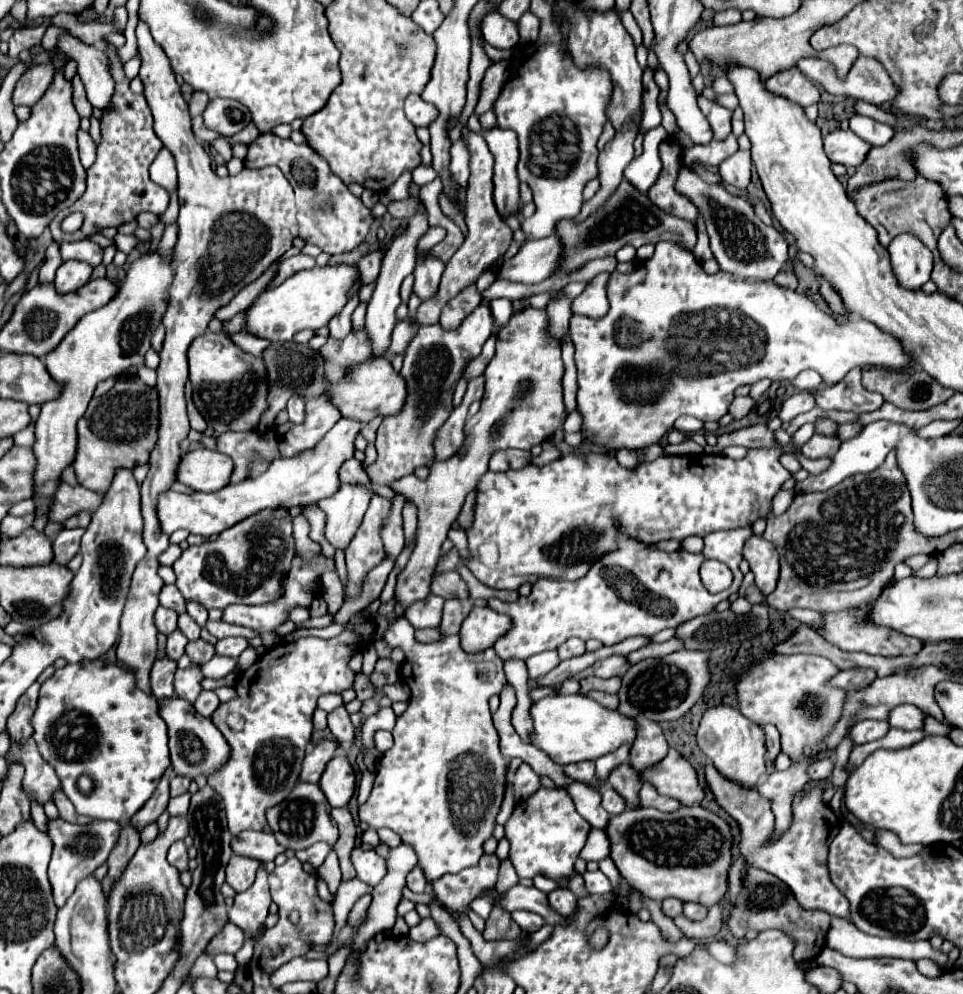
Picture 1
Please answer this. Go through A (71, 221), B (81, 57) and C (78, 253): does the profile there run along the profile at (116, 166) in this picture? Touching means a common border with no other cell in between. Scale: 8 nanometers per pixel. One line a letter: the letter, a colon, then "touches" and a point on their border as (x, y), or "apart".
A: touches (74, 230)
B: touches (111, 76)
C: touches (74, 240)

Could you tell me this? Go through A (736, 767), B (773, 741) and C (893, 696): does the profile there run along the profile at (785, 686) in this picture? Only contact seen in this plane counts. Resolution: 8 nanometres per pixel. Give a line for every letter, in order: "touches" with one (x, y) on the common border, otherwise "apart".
A: touches (747, 717)
B: touches (778, 731)
C: touches (835, 721)

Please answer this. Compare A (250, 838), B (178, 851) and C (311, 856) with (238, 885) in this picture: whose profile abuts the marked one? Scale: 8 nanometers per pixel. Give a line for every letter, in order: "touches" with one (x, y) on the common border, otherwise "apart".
A: touches (248, 857)
B: apart
C: apart

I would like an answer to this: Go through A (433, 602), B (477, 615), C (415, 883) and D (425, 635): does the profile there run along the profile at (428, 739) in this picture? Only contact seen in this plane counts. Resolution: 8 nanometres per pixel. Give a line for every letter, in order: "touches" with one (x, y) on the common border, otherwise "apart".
A: touches (409, 622)
B: touches (470, 652)
C: touches (424, 875)
D: touches (433, 641)

